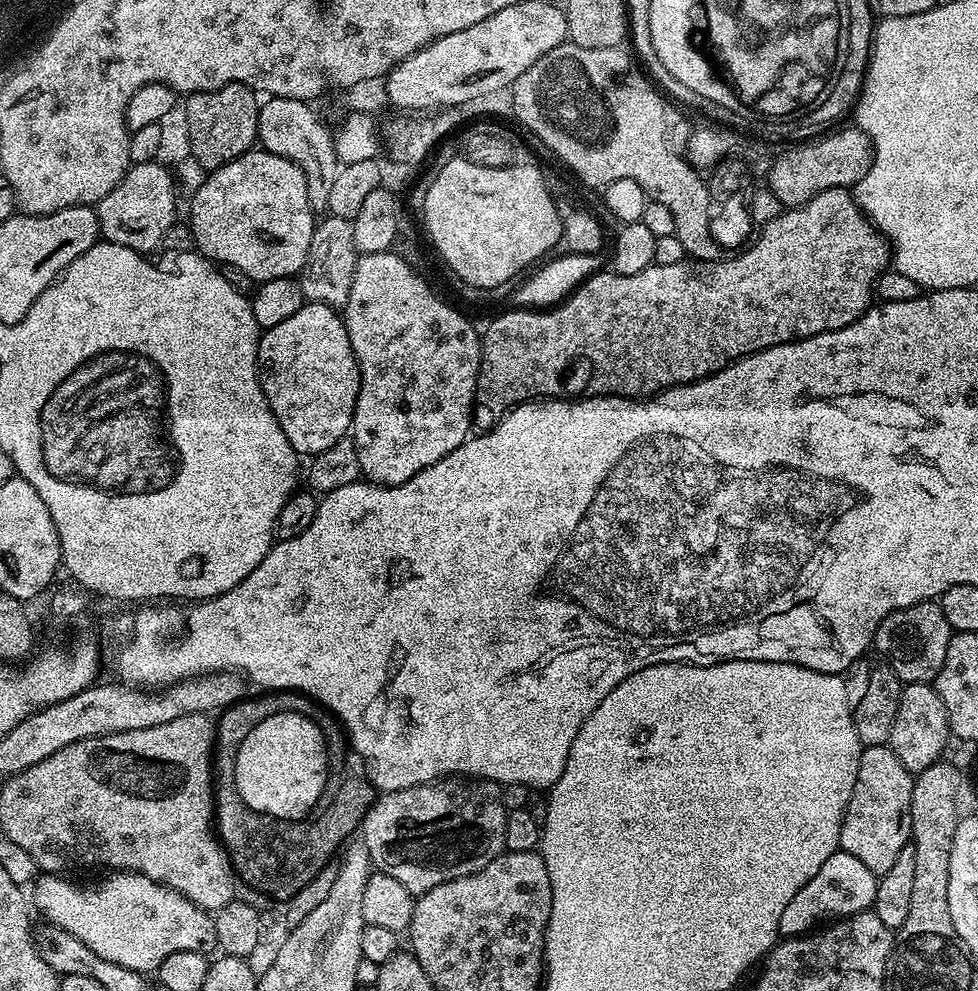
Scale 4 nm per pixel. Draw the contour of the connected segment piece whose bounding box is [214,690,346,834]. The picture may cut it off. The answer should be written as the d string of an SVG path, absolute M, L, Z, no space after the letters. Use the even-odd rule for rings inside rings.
M264 690L256 695L260 696L249 695L247 698L239 700L237 704L231 704L229 708L223 709L219 713L220 721L217 719L214 724L214 824L218 832L226 832L226 834L228 834L230 826L232 828L238 828L238 824L244 826L246 814L250 810L250 806L246 806L246 802L242 802L242 794L238 794L238 786L234 778L238 746L242 746L242 742L246 742L246 734L250 734L250 730L254 730L254 726L258 726L258 722L266 722L266 718L270 718L268 712L273 714L297 712L302 715L305 712L312 712L309 716L311 720L316 716L324 716L324 725L320 729L324 731L325 741L343 741L346 736L340 721L323 704L316 703L312 697L305 696L302 692ZM232 820L236 820L236 822L232 822Z

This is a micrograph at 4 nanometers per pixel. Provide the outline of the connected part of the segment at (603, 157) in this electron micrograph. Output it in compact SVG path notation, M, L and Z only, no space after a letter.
M565 42L559 48L550 50L542 58L538 58L538 62L534 62L534 66L530 66L517 78L516 83L512 85L510 91L512 95L511 115L516 115L520 119L520 124L524 128L529 128L582 183L588 188L596 188L603 190L610 182L614 182L618 178L634 178L634 182L638 182L638 186L642 186L642 190L646 193L649 200L654 202L662 202L662 206L666 206L666 210L670 210L670 215L674 218L675 236L678 242L682 242L685 253L689 257L697 260L719 260L722 256L722 248L716 244L711 236L710 230L710 199L709 190L705 177L700 177L695 167L683 155L680 156L672 149L672 144L668 141L668 112L664 109L665 97L654 87L653 81L647 75L644 76L640 72L632 72L628 76L628 85L625 88L615 88L612 85L612 75L615 72L628 72L632 68L632 60L634 56L631 51L626 50L623 56L600 56L600 48L583 48L571 42Z

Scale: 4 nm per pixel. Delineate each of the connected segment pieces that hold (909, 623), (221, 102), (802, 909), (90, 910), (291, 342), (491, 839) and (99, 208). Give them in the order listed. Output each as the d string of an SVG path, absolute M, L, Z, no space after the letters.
M927 600L921 604L910 606L906 610L892 612L882 621L876 631L875 651L892 668L897 678L904 684L926 684L935 681L936 675L942 670L942 662L946 662L946 650L954 633L946 622L946 614L942 614L939 603Z
M227 84L218 90L193 92L185 100L188 100L184 104L184 120L188 123L188 144L192 147L191 155L200 163L201 169L221 168L226 166L226 162L239 158L243 152L253 151L258 140L256 131L260 113L258 96L253 89L247 88L245 84Z
M838 850L786 904L785 913L782 914L779 923L780 936L787 938L805 935L820 923L847 918L854 913L867 911L876 897L877 879L877 875L868 867L863 866L858 858L846 854L843 850Z
M116 870L105 876L108 877L97 884L71 884L68 881L71 879L60 874L41 875L31 889L31 903L37 913L40 911L44 915L43 919L47 923L74 934L74 938L84 942L90 950L94 950L94 954L106 958L106 962L118 962L118 966L126 966L126 970L155 973L160 963L170 958L170 954L182 950L207 953L208 948L217 947L215 919L197 904L187 900L182 893L143 876L141 872Z
M305 302L298 314L290 314L286 322L278 322L278 326L267 329L261 335L256 356L268 356L274 360L270 362L274 368L270 368L270 372L276 372L274 382L260 384L274 418L278 418L278 426L282 426L282 434L290 438L290 446L296 453L311 458L349 435L360 393L360 367L356 365L356 355L350 346L350 334L344 325L343 315L335 307Z
M441 778L431 784L383 793L372 803L372 809L364 816L362 825L362 843L368 852L371 867L375 871L390 874L390 878L402 882L402 886L406 886L406 890L414 894L482 870L505 851L504 835L508 812L505 801L500 799L500 789L501 785L495 780Z
M160 162L132 164L122 182L95 205L101 237L110 244L152 254L156 247L159 249L163 245L166 230L177 223L176 192L178 186L173 173L169 169L167 172Z

